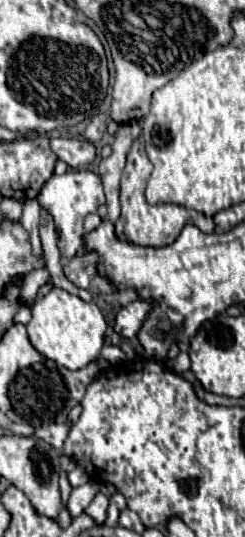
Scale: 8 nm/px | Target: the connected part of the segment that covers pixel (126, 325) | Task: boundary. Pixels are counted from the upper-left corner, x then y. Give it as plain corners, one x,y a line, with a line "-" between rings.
142,299
132,301
130,305
126,305
118,311
114,331
124,335
126,339
134,339
136,333
140,331
140,327
144,325
144,321
148,319
150,311
152,311
152,301
142,301

